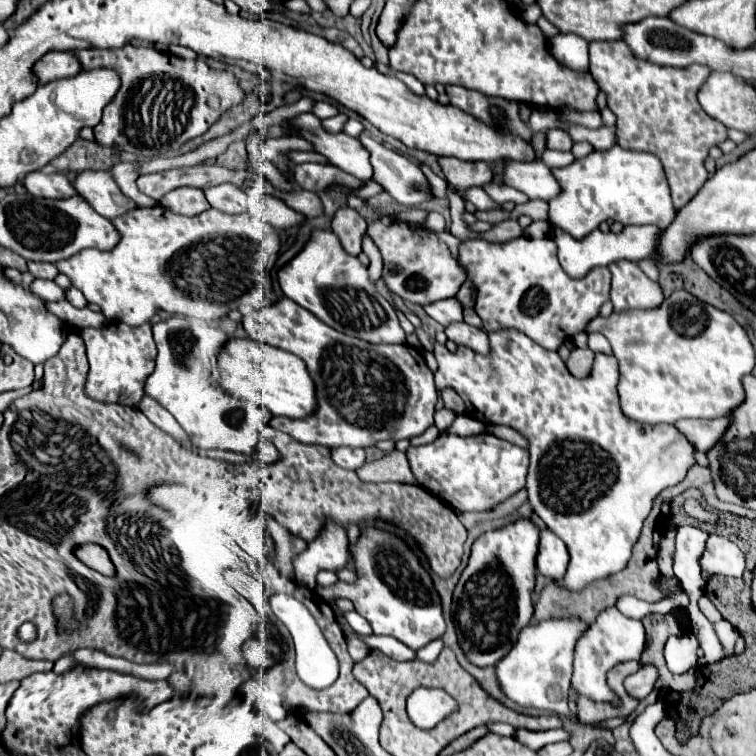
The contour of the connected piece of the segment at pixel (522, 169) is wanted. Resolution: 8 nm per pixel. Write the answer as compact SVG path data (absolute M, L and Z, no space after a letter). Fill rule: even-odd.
M505 162L501 172L501 182L505 186L525 192L529 198L555 198L557 182L551 178L551 170L541 162Z

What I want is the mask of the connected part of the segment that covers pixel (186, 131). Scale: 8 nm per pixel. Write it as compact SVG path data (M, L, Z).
M125 46L121 50L87 48L75 54L81 58L83 70L115 66L121 74L117 98L103 110L99 126L93 128L95 142L145 160L177 152L187 140L207 132L235 100L241 102L241 98L245 98L233 74L213 70L201 58L183 60L169 52L155 52L149 46Z

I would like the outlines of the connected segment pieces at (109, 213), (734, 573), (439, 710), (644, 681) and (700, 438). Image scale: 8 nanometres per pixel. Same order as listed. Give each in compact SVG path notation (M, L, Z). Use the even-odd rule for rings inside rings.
M109 172L77 174L73 186L101 216L109 220L137 208L137 204L121 192L121 188L117 186Z
M713 534L707 540L707 550L701 558L701 568L711 574L741 578L745 570L745 556L735 542Z
M417 688L407 700L407 714L419 728L433 728L455 710L457 702L437 688Z
M643 664L635 674L625 678L625 688L629 690L629 694L633 694L633 698L643 700L653 692L657 678L659 678L657 668L653 664Z
M723 416L715 420L681 420L675 426L689 438L689 442L693 442L693 446L697 446L699 452L707 452L725 436L729 424L731 418Z

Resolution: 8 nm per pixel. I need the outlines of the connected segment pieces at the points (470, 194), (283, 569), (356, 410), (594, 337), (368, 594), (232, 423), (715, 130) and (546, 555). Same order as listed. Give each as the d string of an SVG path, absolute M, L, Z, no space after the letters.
M471 188L471 190L455 190L465 202L473 202L477 210L499 210L499 204L495 202L489 202L489 196L481 190L481 188Z
M275 520L267 522L267 529L277 546L273 558L277 558L279 572L285 574L287 578L293 578L293 558L307 548L307 542L293 536L287 529L279 526Z
M281 298L279 302L243 318L245 332L263 344L287 350L299 358L309 368L309 374L317 388L319 408L313 416L293 420L293 418L273 418L271 426L277 430L287 432L295 440L303 444L321 444L329 446L329 449L339 446L375 446L379 440L403 440L423 434L433 424L435 404L437 404L437 390L433 384L433 372L427 368L425 358L419 350L407 346L407 344L369 344L365 340L347 336L343 332L337 332L323 324L319 318L315 318L309 310L301 308L289 298Z
M591 332L591 334L589 334L589 348L591 348L593 352L605 352L605 354L611 354L611 344L609 344L609 340L607 340L603 334Z
M369 522L359 526L361 534L355 544L349 544L349 554L355 564L355 582L335 582L333 586L319 586L317 594L331 602L337 598L347 598L353 602L355 612L361 614L373 628L375 634L387 634L403 642L413 650L421 650L431 640L445 634L445 618L441 598L433 586L429 570L421 564L419 556L413 554L409 544L383 528Z
M171 316L153 326L155 344L159 344L159 358L155 372L147 378L145 394L161 402L181 428L189 434L191 442L199 442L199 448L215 448L215 450L253 450L261 440L259 428L271 420L271 412L265 406L251 404L247 400L233 398L225 390L221 390L211 374L203 374L207 364L191 364L189 356L193 350L201 354L209 362L215 358L229 340L229 336L215 326L205 326L203 330L193 330L187 318Z
M619 40L619 42L589 44L589 72L593 74L599 88L609 94L609 106L617 116L617 138L619 138L617 144L623 146L625 150L647 150L649 154L655 154L665 168L675 208L677 210L683 208L707 180L707 170L703 162L707 158L709 148L727 138L727 128L721 126L721 122L717 122L715 118L709 118L697 102L697 90L711 74L711 70L700 64L685 68L655 66L636 57L629 46L623 40Z
M541 530L539 554L537 554L537 568L543 576L561 582L565 578L569 564L569 552L561 538L557 538L551 530Z

